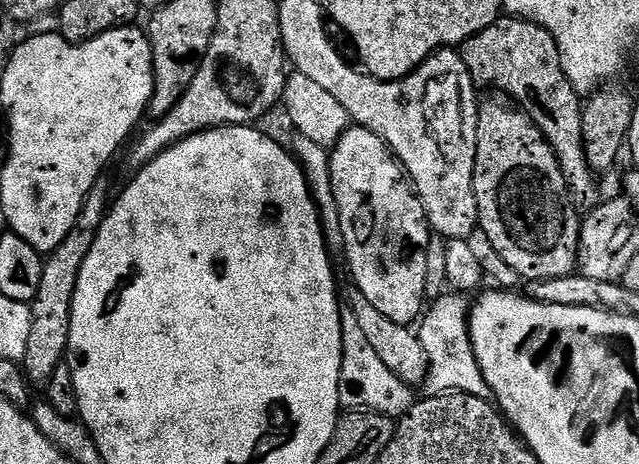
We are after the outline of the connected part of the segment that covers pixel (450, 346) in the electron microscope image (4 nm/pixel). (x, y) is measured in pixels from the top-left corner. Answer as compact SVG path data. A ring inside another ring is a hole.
M450 293L443 294L431 303L431 310L429 307L418 328L421 346L425 348L429 362L427 387L430 386L433 393L453 392L489 399L490 389L483 378L482 369L471 344L469 299Z

